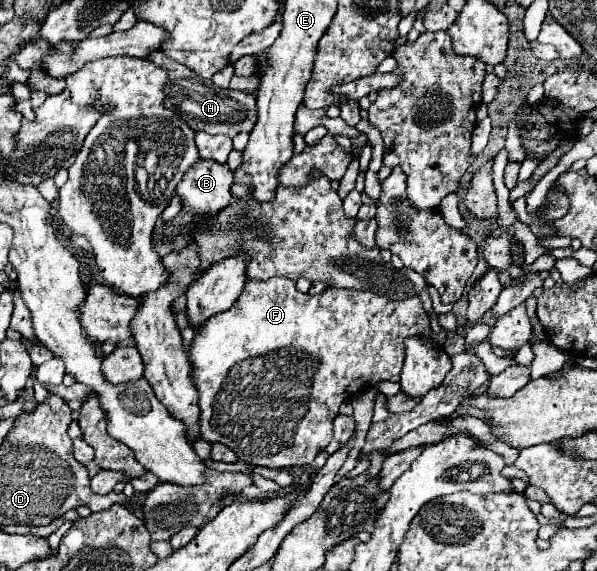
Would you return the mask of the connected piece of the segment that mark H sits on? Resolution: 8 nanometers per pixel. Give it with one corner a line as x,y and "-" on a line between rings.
160,50
152,52
148,56
150,62
154,62
160,68
168,70
168,82
164,86
164,108
172,110
176,116
180,116
194,132
210,132
210,134
226,134
234,138
238,132
250,132
256,124
256,98
246,96
242,92
230,92
216,88
212,80
204,80
196,72
190,72
186,66
178,64
176,60
170,60

